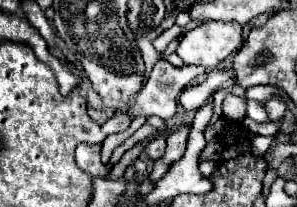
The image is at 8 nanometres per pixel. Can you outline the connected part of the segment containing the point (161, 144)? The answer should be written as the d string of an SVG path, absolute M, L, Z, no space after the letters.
M158 134L154 140L150 140L150 142L146 144L146 154L148 154L152 160L158 160L158 158L164 154L164 148L166 148L164 134Z

